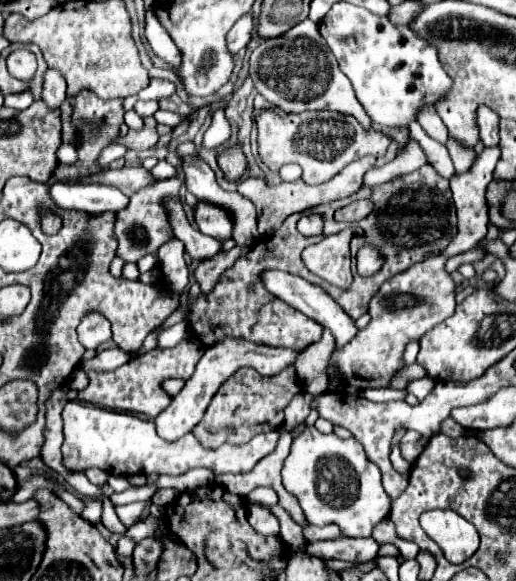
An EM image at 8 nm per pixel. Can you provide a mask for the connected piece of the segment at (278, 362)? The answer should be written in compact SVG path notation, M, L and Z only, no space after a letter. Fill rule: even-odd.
M224 339L222 343L216 343L206 349L202 359L196 365L194 375L186 381L184 389L172 399L172 403L154 419L158 435L162 439L178 439L180 435L186 435L194 429L194 425L202 419L212 395L218 391L220 383L224 383L230 375L234 375L240 367L254 367L260 375L276 375L280 373L286 365L296 361L296 351L292 349L276 349L276 347L264 347L256 343L248 343L244 339Z

